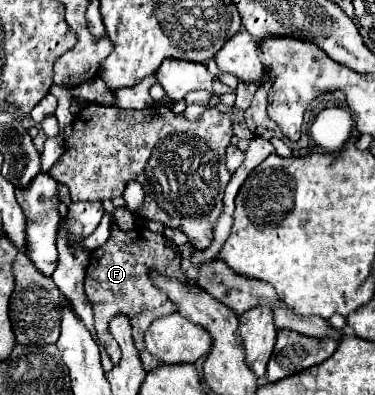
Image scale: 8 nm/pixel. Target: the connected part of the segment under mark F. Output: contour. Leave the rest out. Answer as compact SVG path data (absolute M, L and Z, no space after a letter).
M136 226L134 230L128 230L128 232L124 232L120 228L112 228L106 244L90 254L90 266L86 270L86 296L94 308L98 342L106 348L110 360L114 364L118 364L121 349L112 340L112 334L108 332L108 324L118 314L128 316L130 324L134 326L134 344L140 352L140 360L142 360L142 366L146 372L160 366L160 360L144 348L144 332L148 330L148 326L154 320L176 312L176 304L158 286L152 284L150 274L148 274L150 270L164 274L168 278L178 278L180 282L186 282L186 276L180 270L178 248L162 234L150 232L146 226Z

